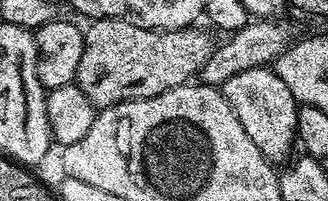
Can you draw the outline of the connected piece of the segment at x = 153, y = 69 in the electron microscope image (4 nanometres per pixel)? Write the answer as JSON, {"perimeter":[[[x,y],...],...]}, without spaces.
{"perimeter":[[[114,18],[92,20],[89,25],[74,83],[98,110],[127,100],[154,98],[167,88],[189,83],[214,51],[213,33],[203,32],[200,26],[162,32]]]}

